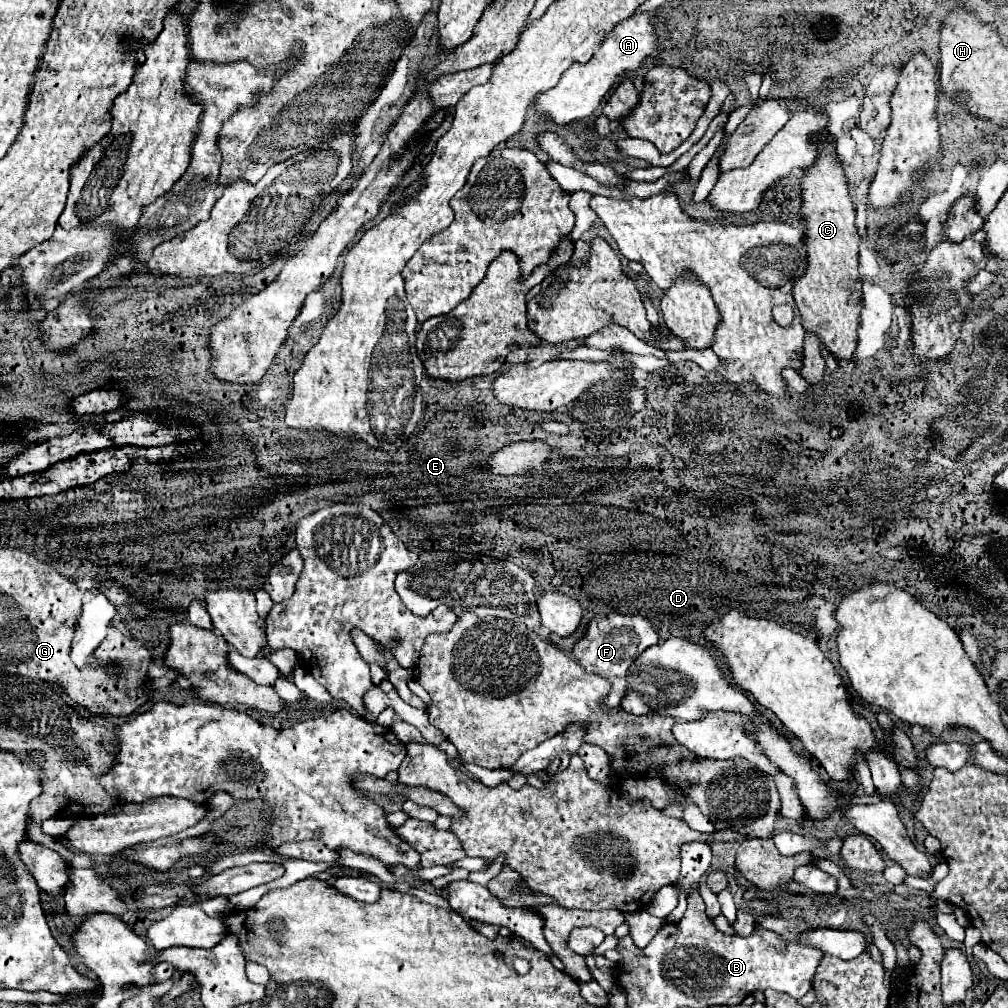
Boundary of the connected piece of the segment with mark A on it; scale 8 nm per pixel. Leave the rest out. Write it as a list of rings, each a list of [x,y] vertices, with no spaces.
[[[633,15],[631,19],[625,19],[619,25],[615,25],[615,29],[603,39],[601,47],[593,53],[587,65],[571,65],[565,77],[561,77],[559,85],[535,97],[533,105],[541,113],[541,117],[557,125],[567,125],[591,117],[591,113],[599,107],[601,99],[605,97],[605,93],[619,75],[627,71],[635,71],[641,63],[645,63],[651,55],[655,55],[657,41],[651,19],[653,15]]]

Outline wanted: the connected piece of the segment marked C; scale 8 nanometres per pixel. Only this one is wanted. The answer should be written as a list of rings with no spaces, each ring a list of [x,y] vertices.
[[[831,143],[819,145],[819,157],[811,169],[801,177],[801,217],[807,223],[807,251],[809,251],[809,267],[805,277],[801,277],[793,287],[793,297],[801,313],[801,321],[807,333],[815,335],[821,347],[843,361],[851,361],[859,343],[857,331],[861,327],[861,309],[863,309],[863,293],[861,293],[861,275],[859,275],[859,233],[855,225],[855,207],[849,195],[847,177],[843,173],[841,161],[837,153],[829,147]]]

